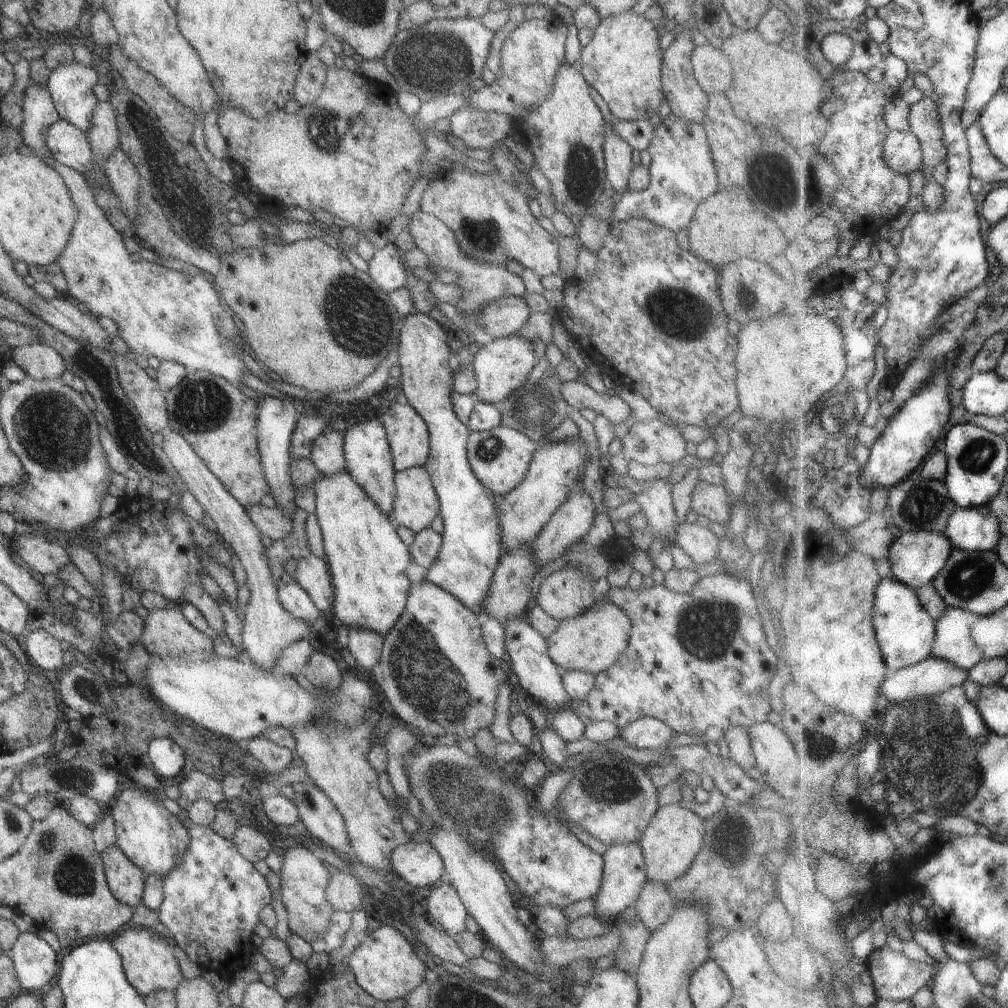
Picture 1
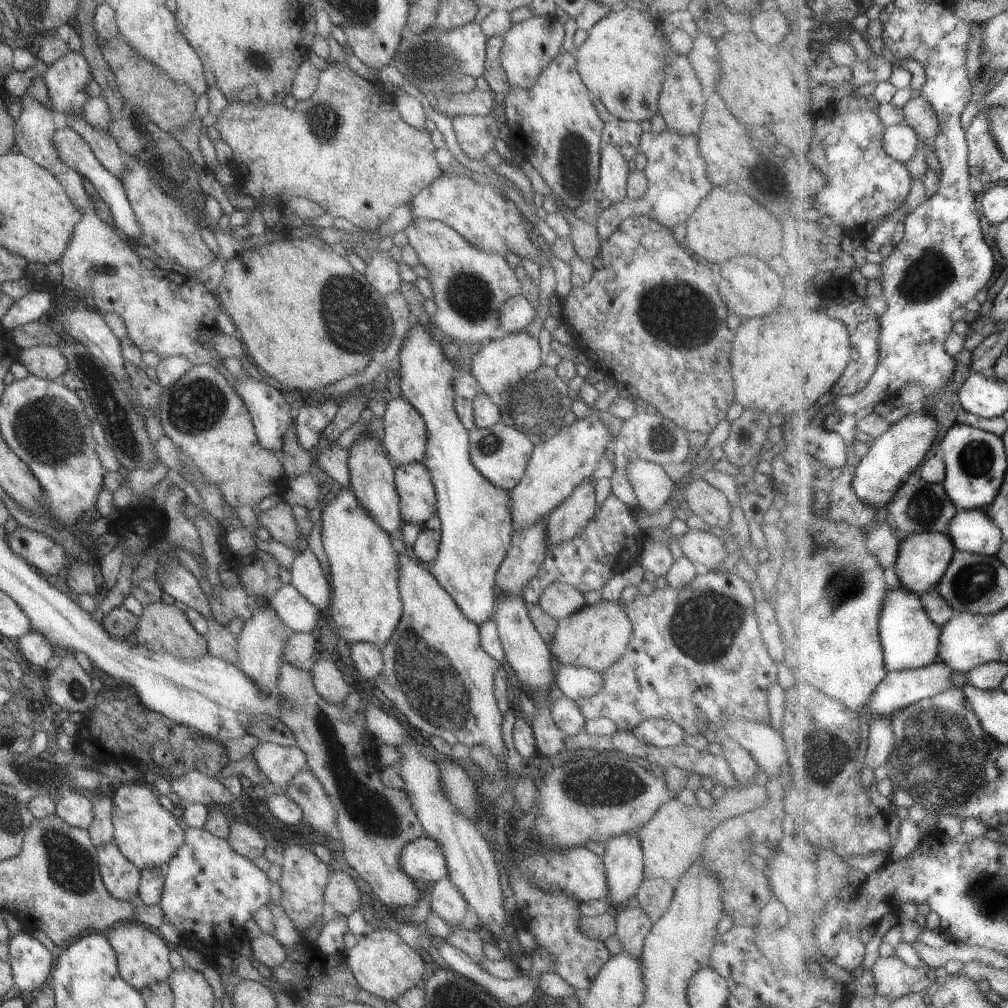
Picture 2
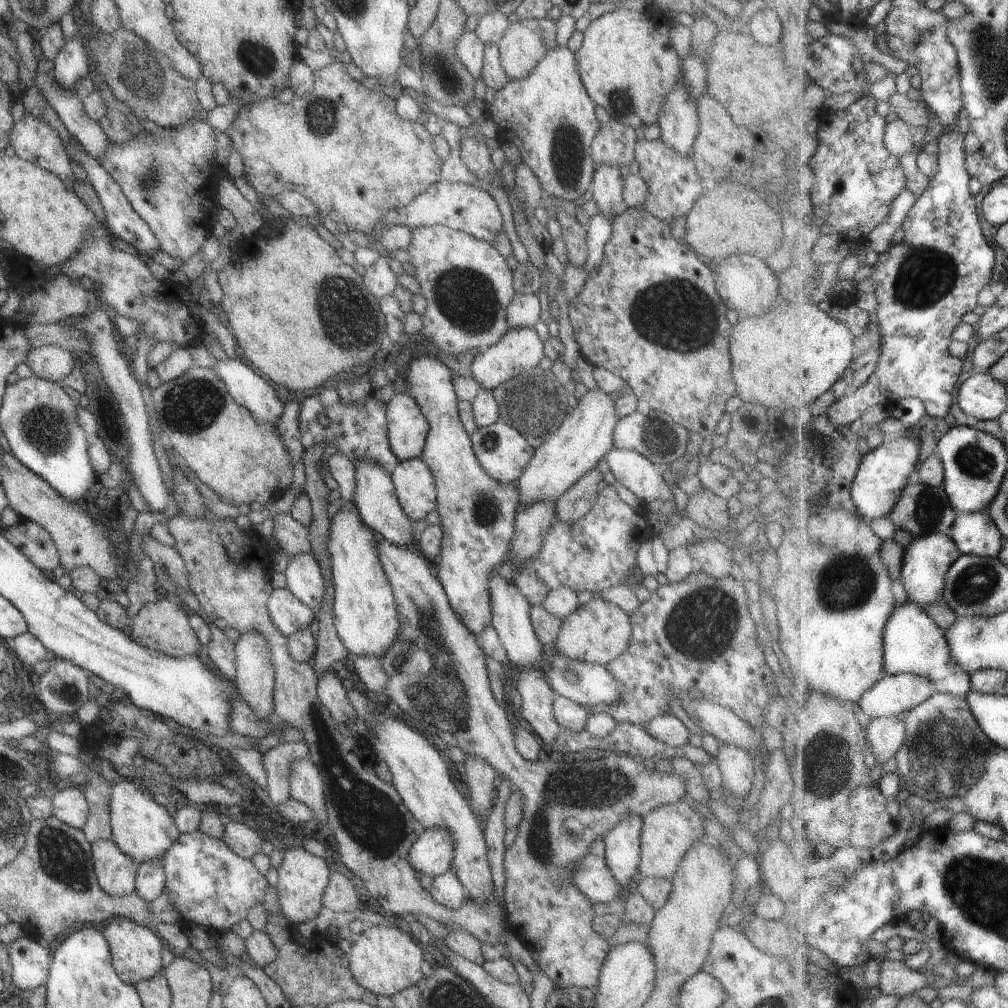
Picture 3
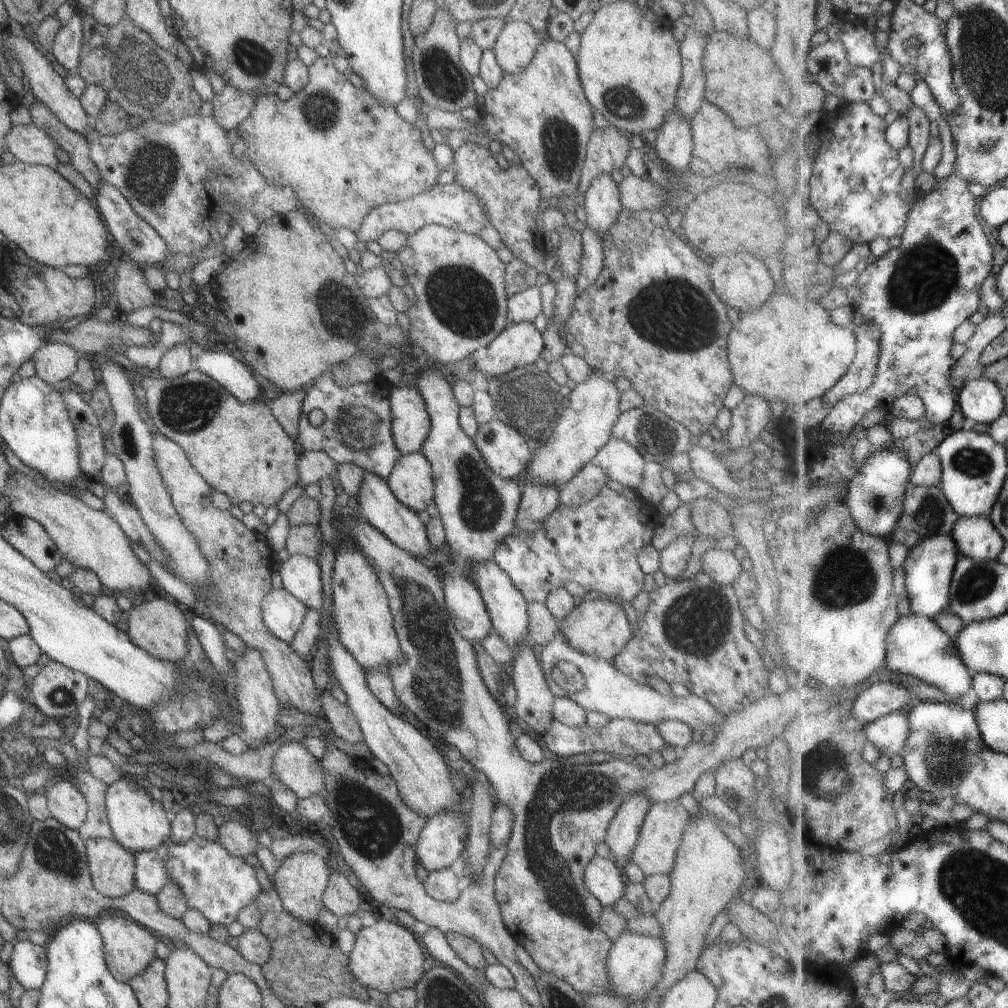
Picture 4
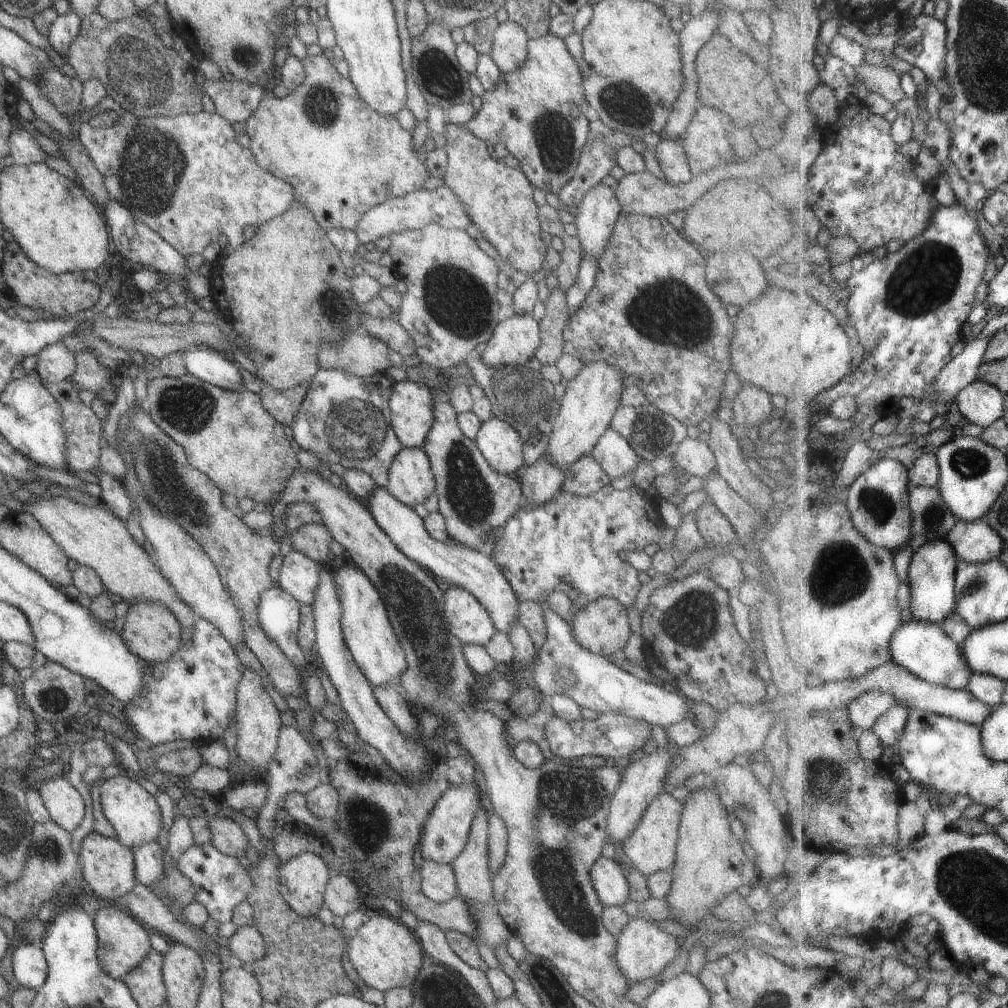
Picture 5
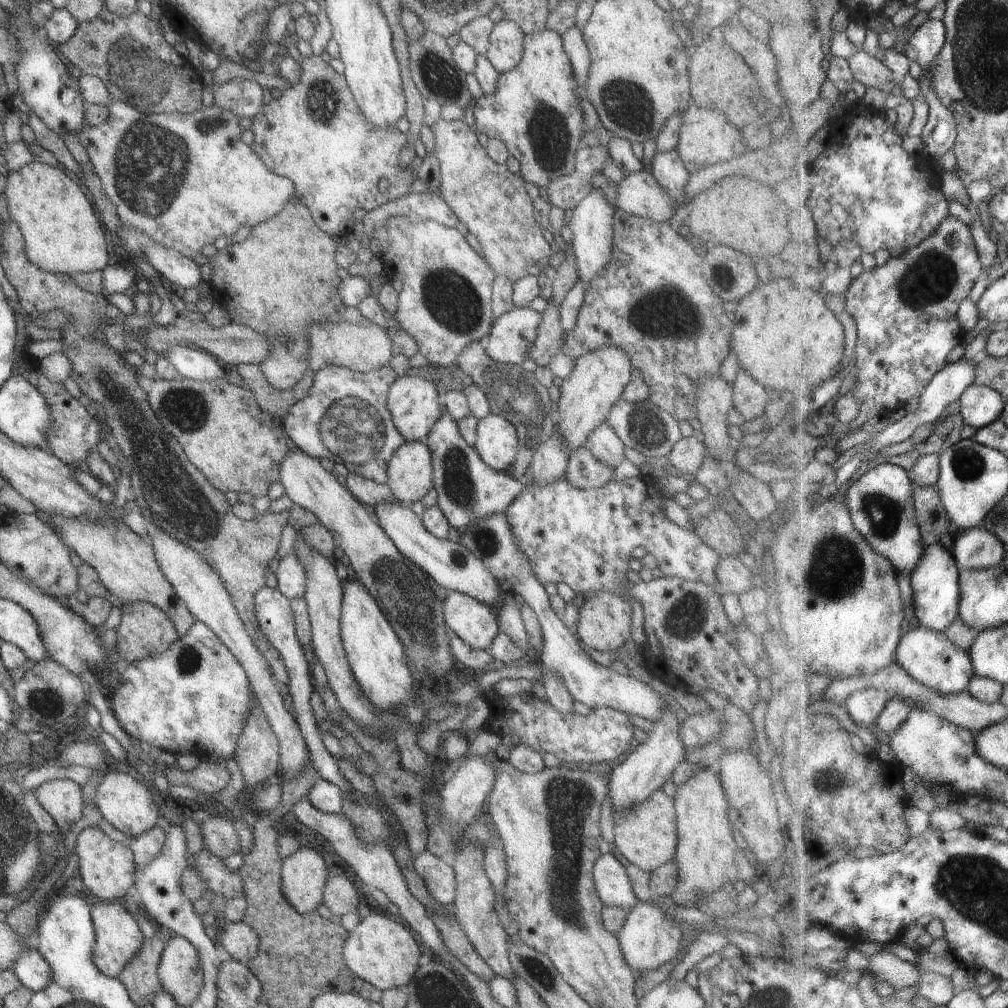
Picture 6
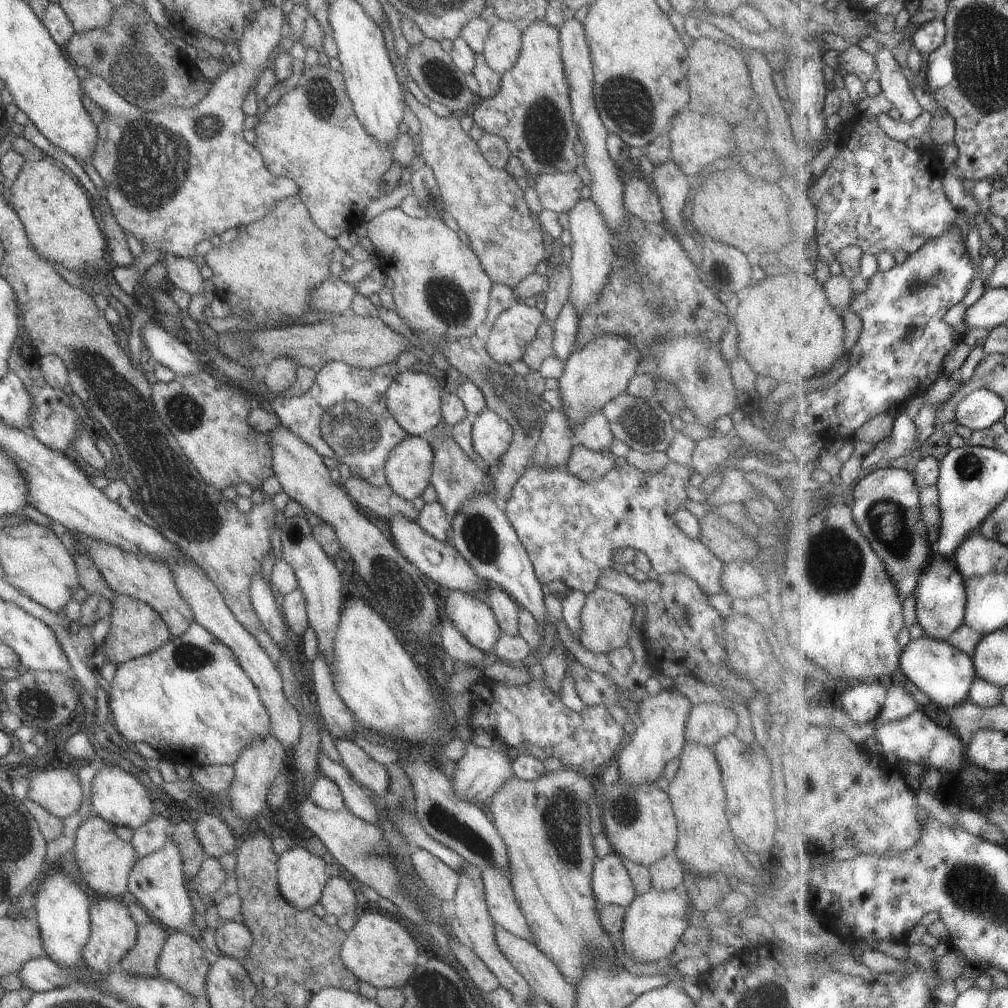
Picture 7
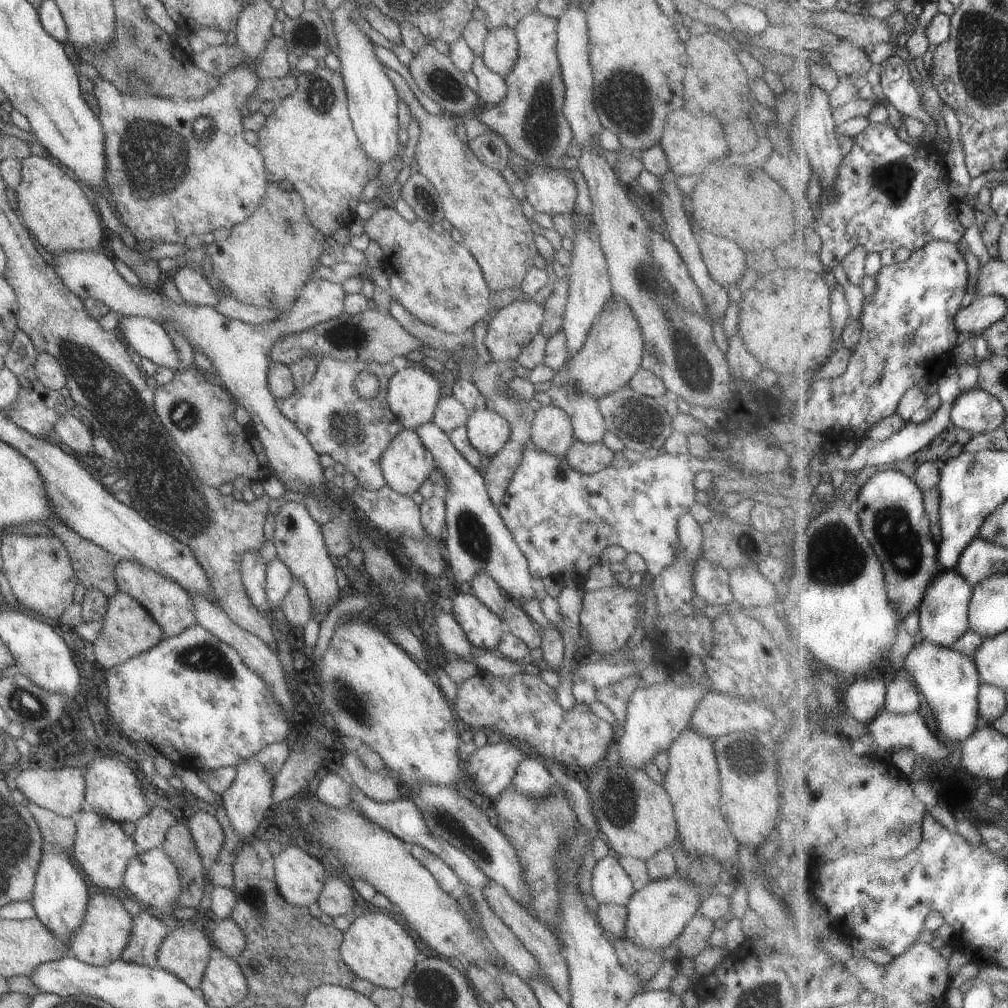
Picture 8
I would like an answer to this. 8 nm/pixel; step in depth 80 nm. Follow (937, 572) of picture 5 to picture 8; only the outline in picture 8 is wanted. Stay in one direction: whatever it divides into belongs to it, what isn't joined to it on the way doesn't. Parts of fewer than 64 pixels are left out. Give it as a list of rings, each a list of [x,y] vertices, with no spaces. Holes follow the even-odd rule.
[[[947,569],[929,583],[921,606],[918,607],[920,634],[925,641],[953,647],[954,644],[970,629],[969,611],[973,596],[973,586],[957,570]]]

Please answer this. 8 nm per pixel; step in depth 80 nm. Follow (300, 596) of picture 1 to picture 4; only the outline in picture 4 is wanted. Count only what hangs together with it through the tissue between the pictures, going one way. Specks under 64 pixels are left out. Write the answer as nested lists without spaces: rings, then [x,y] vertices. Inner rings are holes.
[[[282,587],[272,588],[260,600],[259,608],[267,630],[289,646],[305,616],[306,606]]]

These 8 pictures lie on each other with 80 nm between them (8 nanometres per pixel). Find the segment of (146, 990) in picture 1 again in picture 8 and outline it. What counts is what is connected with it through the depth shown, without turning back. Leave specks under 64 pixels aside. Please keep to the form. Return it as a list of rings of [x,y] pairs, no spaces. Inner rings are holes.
[[[91,894],[88,896],[84,919],[80,928],[72,935],[68,944],[67,956],[82,963],[100,967],[119,959],[132,932],[132,916],[123,909],[115,894]]]

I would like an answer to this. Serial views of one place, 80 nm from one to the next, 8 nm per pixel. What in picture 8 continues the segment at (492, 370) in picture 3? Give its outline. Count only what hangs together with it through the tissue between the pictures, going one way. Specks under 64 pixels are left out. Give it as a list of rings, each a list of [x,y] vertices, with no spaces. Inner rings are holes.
[[[514,300],[510,304],[497,309],[490,318],[487,332],[484,336],[484,345],[490,358],[502,363],[517,358],[520,348],[527,344],[539,332],[544,306],[535,301]]]

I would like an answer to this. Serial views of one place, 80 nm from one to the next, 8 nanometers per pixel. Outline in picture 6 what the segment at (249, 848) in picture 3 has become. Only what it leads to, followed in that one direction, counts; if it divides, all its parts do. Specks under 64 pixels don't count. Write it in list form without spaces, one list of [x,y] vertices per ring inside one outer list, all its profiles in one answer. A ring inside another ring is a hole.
[[[211,813],[199,824],[204,847],[209,852],[222,859],[239,852],[237,833],[232,821]]]

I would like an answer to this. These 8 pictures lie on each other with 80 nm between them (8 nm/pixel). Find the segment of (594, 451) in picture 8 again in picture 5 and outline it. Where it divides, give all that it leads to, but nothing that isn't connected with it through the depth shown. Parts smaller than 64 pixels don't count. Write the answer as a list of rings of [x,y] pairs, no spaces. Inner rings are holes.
[[[585,455],[565,470],[560,490],[586,497],[603,488],[609,481],[610,478],[603,472],[599,464],[590,455]]]

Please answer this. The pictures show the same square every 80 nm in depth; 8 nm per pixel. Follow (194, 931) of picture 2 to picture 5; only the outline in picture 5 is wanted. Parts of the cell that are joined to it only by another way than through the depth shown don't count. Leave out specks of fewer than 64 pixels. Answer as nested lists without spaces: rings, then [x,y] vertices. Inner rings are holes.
[[[191,843],[179,854],[175,866],[177,870],[189,879],[194,893],[193,898],[199,902],[207,916],[215,922],[227,922],[230,920],[233,909],[245,902],[248,892],[252,887],[252,880],[248,876],[248,870],[239,863],[236,857],[228,857],[211,843]]]

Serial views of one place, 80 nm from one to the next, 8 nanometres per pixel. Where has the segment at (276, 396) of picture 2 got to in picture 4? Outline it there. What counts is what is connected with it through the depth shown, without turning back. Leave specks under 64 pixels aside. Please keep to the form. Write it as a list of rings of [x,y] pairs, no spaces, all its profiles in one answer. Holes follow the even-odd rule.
[[[221,346],[220,350],[212,352],[204,350],[193,360],[191,366],[211,377],[238,401],[247,403],[264,400],[259,395],[261,388],[251,375],[251,369],[237,355],[226,352]]]

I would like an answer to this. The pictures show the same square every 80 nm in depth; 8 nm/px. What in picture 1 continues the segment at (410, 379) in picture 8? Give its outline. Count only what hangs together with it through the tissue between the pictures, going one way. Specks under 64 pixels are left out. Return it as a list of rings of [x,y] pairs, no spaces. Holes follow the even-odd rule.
[[[392,402],[379,417],[386,432],[394,471],[423,467],[428,457],[428,430],[407,403]]]

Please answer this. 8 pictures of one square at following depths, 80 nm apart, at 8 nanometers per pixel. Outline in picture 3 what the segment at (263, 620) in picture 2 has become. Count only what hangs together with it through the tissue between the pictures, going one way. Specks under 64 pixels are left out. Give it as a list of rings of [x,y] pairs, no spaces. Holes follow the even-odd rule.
[[[257,631],[242,632],[234,643],[234,669],[235,688],[241,700],[260,720],[266,719],[272,714],[272,694],[274,689],[274,670],[270,659],[270,652],[265,639]]]

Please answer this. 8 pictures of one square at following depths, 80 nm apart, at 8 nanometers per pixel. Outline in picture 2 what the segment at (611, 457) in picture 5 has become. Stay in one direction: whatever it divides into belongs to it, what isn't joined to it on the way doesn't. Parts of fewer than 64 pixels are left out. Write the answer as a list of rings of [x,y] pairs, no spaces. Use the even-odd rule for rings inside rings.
[[[628,459],[625,463],[625,476],[640,511],[653,514],[670,502],[674,484],[659,465],[641,459]]]

